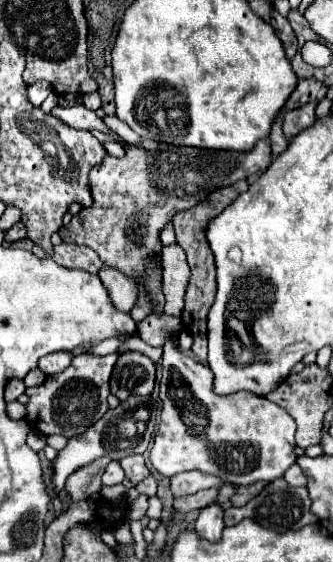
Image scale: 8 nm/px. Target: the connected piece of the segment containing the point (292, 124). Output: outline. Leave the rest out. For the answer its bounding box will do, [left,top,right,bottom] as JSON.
[282,103,316,141]

